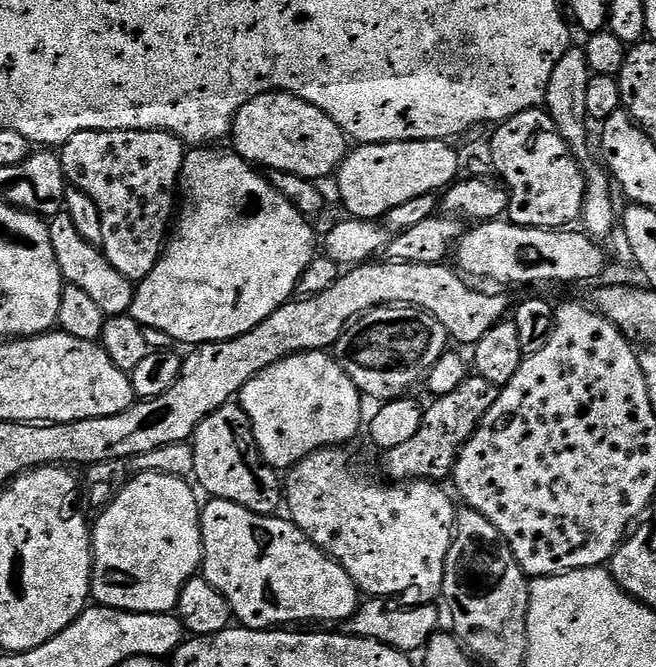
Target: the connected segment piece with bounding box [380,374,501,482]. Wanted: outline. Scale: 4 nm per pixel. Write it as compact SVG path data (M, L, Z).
M470 374L464 379L462 386L458 386L458 390L453 390L451 394L445 396L435 397L431 401L433 404L424 408L424 421L418 434L414 434L414 438L410 438L410 442L387 449L381 455L384 457L381 458L380 464L384 467L385 474L388 475L387 479L392 482L405 480L444 482L444 479L447 481L451 477L452 471L456 469L456 459L460 457L464 443L474 435L477 426L482 422L482 418L490 410L490 406L494 406L494 402L498 402L500 389L501 385L486 382L486 378Z

